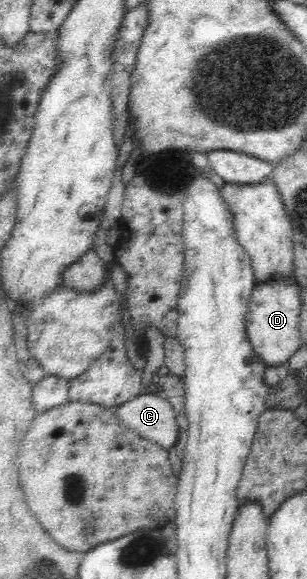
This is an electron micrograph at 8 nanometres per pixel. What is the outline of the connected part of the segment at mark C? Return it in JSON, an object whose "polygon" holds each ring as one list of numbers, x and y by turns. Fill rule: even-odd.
{"polygon":[[141,393,135,399,115,406,119,424,131,428,137,436,168,450,175,445,179,426,169,400,157,393]]}

